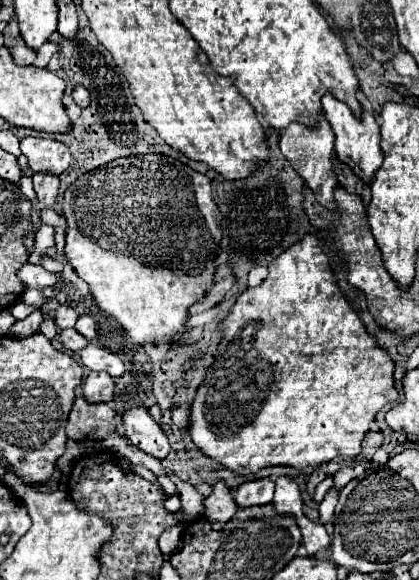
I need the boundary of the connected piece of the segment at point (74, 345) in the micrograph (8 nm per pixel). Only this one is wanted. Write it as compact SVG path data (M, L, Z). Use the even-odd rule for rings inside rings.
M65 329L65 331L61 331L59 333L59 339L61 339L61 343L63 343L63 347L65 349L69 349L69 351L81 351L83 347L87 347L89 345L89 339L85 339L81 333L77 333L75 329Z

